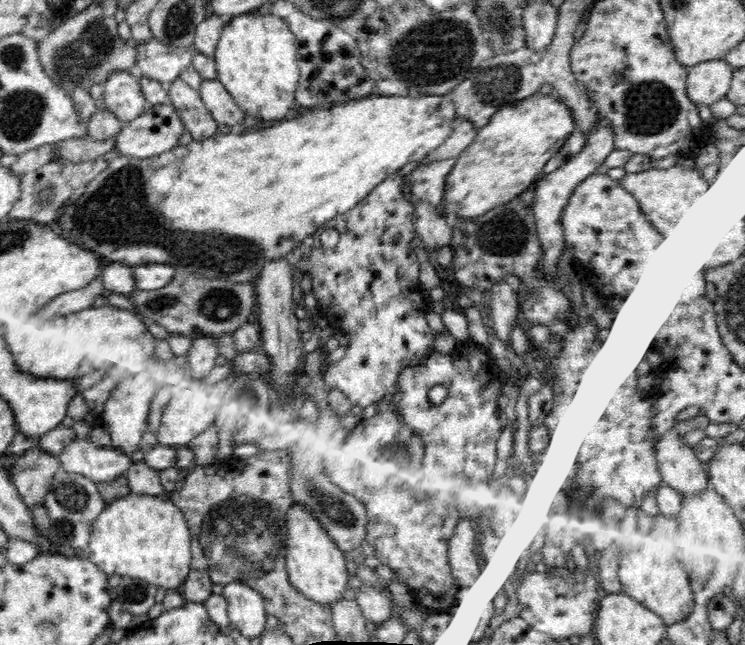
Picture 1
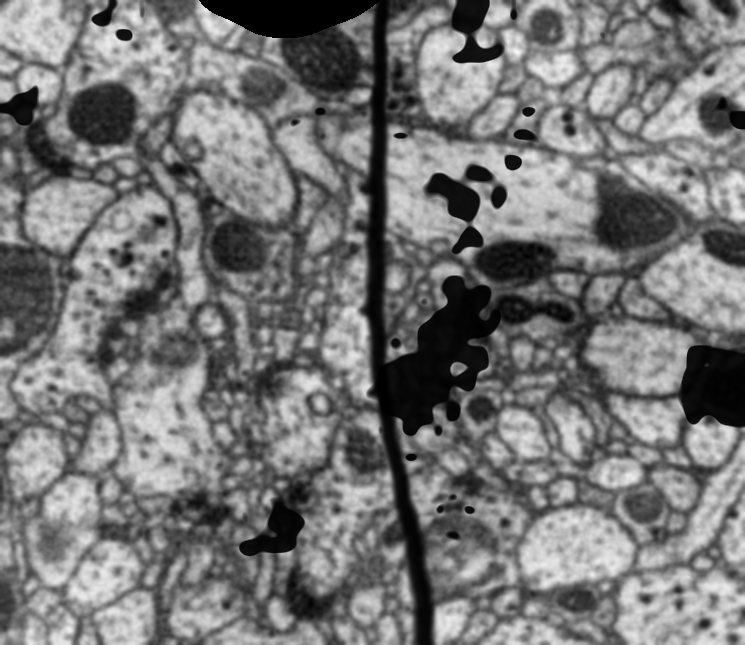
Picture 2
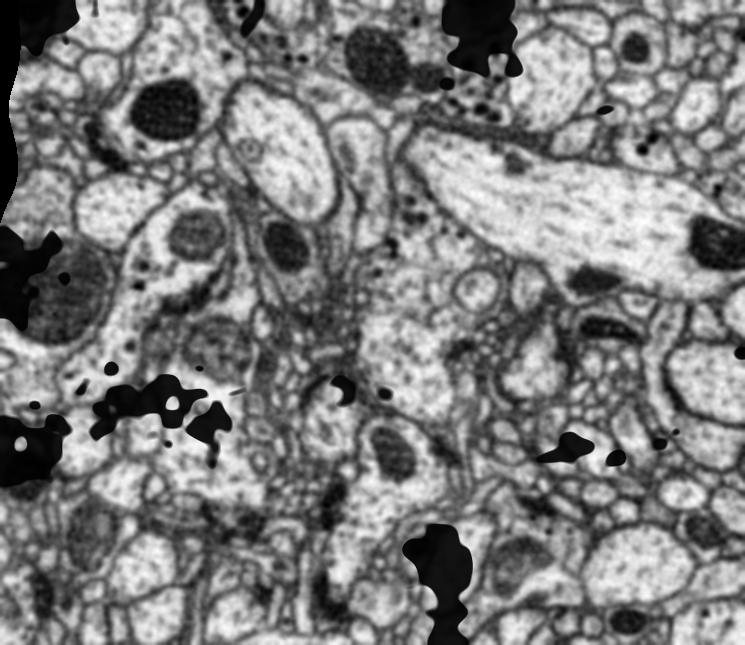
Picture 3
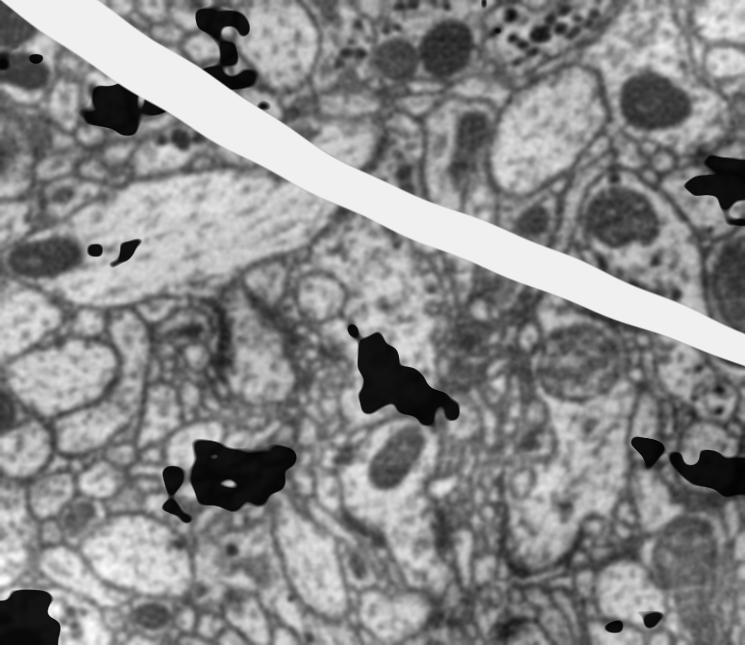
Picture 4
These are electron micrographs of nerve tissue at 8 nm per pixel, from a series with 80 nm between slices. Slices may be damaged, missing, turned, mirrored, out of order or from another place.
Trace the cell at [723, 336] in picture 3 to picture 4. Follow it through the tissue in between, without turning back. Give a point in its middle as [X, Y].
[89, 322]

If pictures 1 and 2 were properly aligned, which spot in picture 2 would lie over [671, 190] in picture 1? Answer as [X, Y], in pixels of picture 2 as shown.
[72, 199]

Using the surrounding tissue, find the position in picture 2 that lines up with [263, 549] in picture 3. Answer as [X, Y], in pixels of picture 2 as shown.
[233, 547]

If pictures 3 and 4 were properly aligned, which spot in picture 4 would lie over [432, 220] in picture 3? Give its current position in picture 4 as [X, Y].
[367, 228]

